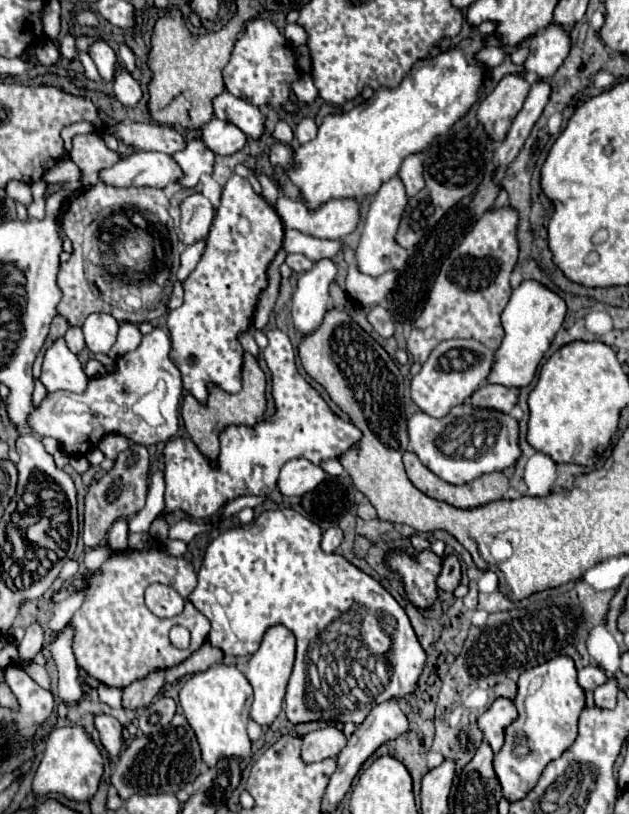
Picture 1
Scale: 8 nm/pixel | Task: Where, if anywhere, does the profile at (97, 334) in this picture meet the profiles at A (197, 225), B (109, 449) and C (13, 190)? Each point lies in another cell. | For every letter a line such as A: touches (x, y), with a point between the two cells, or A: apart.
A: apart
B: apart
C: apart

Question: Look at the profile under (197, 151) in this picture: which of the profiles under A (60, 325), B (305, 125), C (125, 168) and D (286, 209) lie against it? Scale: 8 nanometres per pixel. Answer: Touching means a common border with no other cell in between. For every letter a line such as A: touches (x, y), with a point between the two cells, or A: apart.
A: apart
B: apart
C: touches (177, 168)
D: apart

